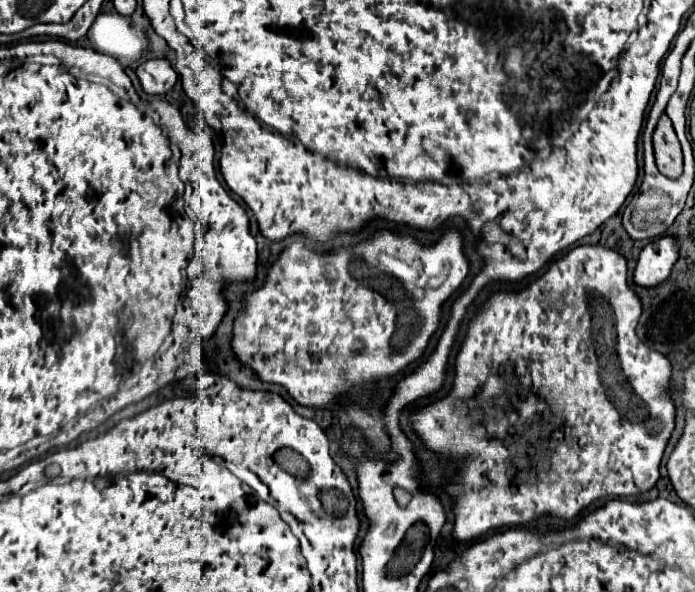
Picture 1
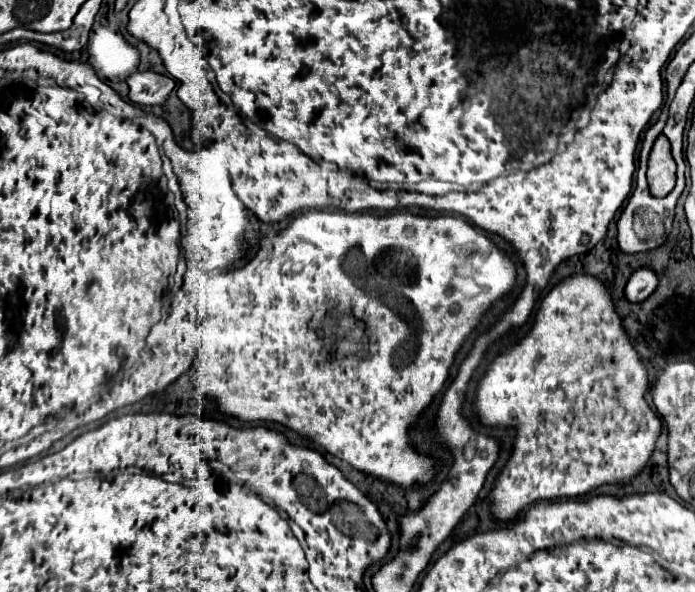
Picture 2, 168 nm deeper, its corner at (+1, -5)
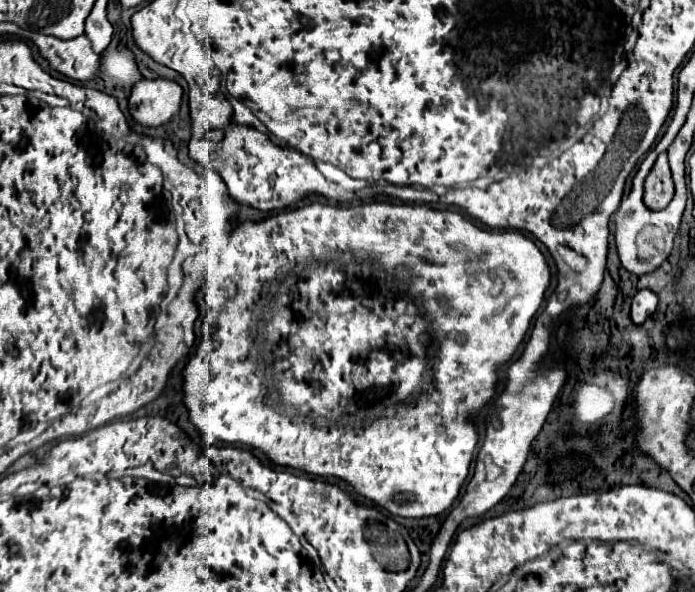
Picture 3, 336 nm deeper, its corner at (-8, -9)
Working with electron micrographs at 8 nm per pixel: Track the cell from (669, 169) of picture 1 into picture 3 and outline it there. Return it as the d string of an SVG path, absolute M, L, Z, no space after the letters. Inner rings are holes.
M661 153L645 181L645 205L649 209L665 209L675 193L667 153Z

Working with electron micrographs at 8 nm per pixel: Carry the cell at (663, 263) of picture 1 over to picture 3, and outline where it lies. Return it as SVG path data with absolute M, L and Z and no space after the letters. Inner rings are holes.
M649 289L637 291L637 295L633 297L633 305L631 305L633 323L641 325L649 315L653 315L655 309L657 309L657 295Z

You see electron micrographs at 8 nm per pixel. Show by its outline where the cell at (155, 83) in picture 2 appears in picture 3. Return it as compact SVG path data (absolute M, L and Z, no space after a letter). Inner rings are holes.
M141 79L129 97L129 111L135 121L147 127L165 125L181 105L183 89L169 79Z

